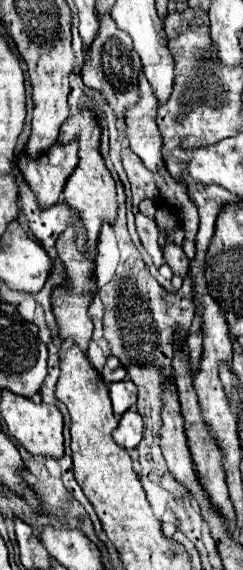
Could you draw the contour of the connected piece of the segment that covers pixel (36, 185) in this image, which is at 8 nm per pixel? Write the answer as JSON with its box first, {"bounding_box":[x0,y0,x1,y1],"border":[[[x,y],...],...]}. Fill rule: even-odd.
{"bounding_box":[18,140,78,208],"border":[[[76,140],[68,144],[54,144],[50,152],[44,152],[38,158],[30,158],[26,150],[22,150],[18,158],[18,168],[22,170],[26,182],[38,196],[38,204],[42,208],[48,208],[60,202],[64,184],[68,176],[74,172],[76,164],[78,164]]]}

